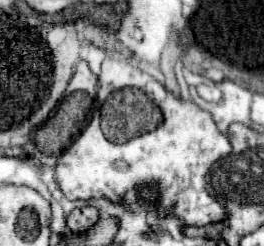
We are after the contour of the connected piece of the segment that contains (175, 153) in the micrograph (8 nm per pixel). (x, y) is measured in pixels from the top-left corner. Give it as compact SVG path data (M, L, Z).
M107 59L101 65L99 73L99 91L101 95L109 95L113 87L125 87L125 83L133 83L133 87L141 87L157 107L161 107L163 123L131 139L129 143L109 143L101 131L101 119L93 117L83 133L73 141L73 145L57 159L55 179L59 189L67 199L121 199L123 193L131 191L135 185L157 183L159 189L159 213L161 215L177 215L185 219L187 225L209 225L225 219L225 209L205 191L205 173L209 167L231 153L229 139L221 133L211 115L199 109L195 103L175 99L165 91L153 77L145 75L139 69L133 69L131 63L121 59Z

